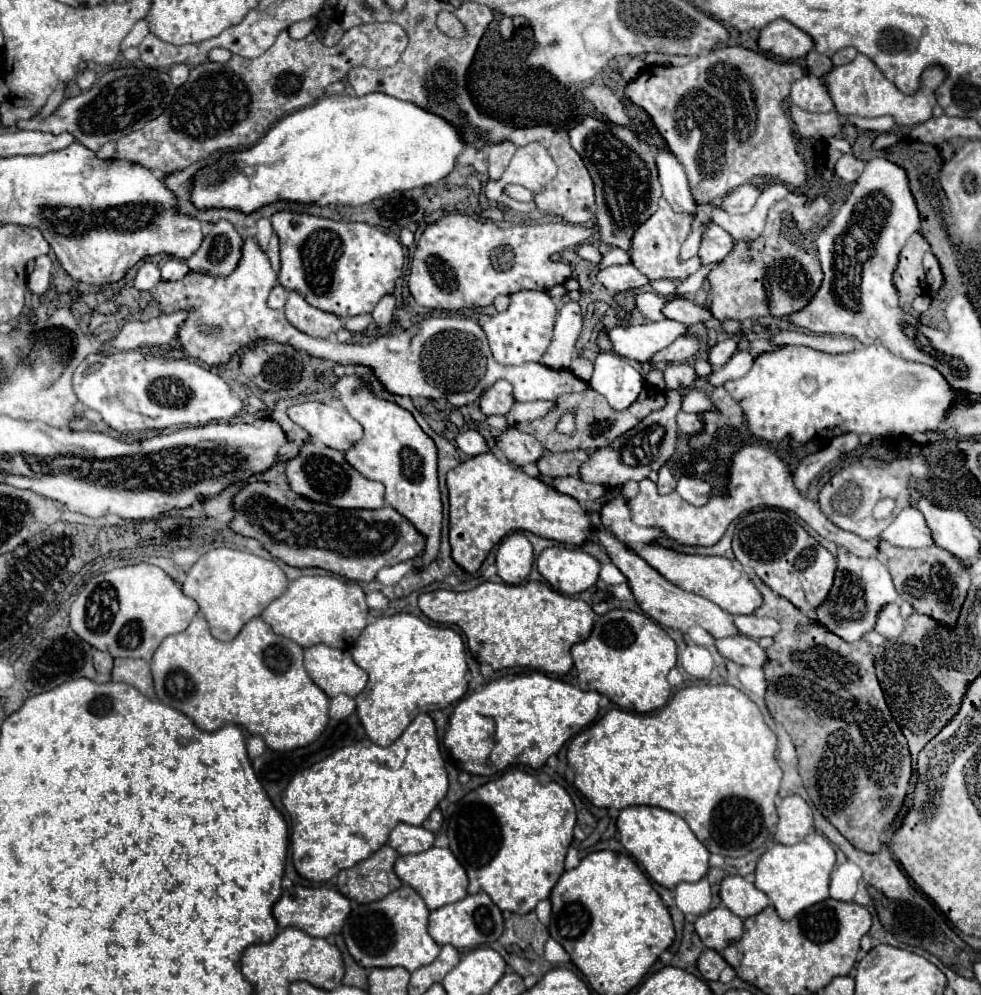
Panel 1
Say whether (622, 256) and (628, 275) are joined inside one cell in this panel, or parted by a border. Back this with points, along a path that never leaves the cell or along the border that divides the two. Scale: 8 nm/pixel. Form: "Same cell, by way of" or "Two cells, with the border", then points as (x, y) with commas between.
Two cells, with the border (598, 269), (606, 268), (612, 265), (628, 264), (629, 262), (631, 262)

